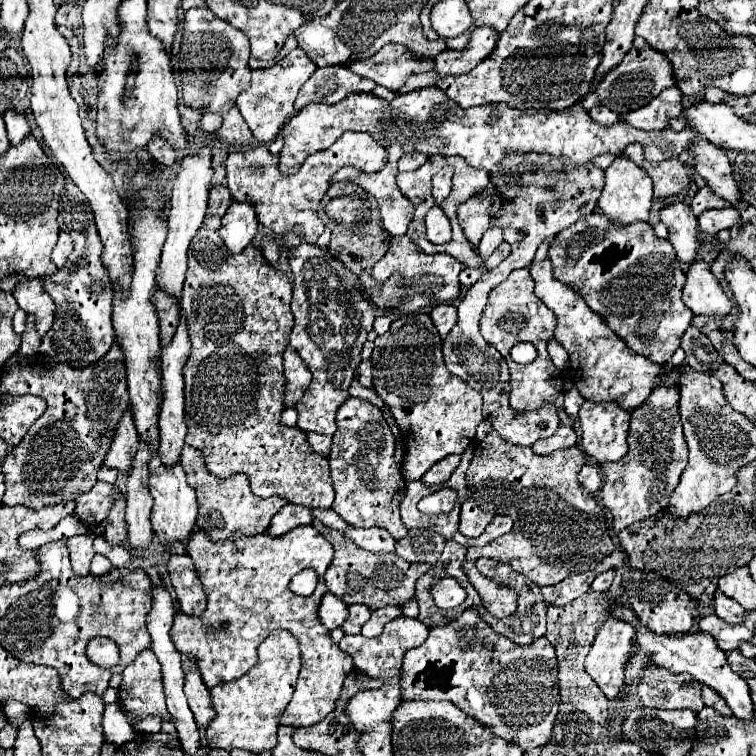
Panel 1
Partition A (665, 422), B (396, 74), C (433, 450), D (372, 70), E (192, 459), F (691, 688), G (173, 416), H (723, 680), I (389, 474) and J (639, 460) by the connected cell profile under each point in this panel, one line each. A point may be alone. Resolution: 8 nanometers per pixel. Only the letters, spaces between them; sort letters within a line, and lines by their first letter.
A J
B D
C
E
F
G
H
I

